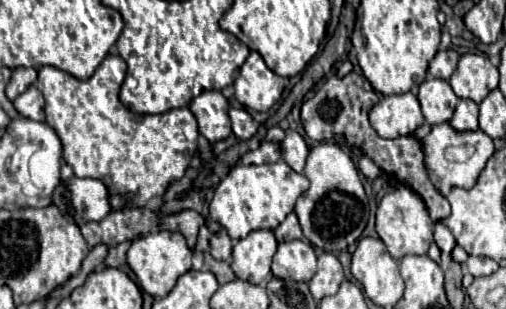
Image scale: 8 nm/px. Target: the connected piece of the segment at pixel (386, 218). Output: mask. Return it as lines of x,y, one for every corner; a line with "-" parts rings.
395,189
387,193
381,203
377,205
377,221
375,229
381,241
387,245
391,257
401,259
405,255
425,255
429,245
433,243
433,229
435,223
431,221
423,201
409,189

